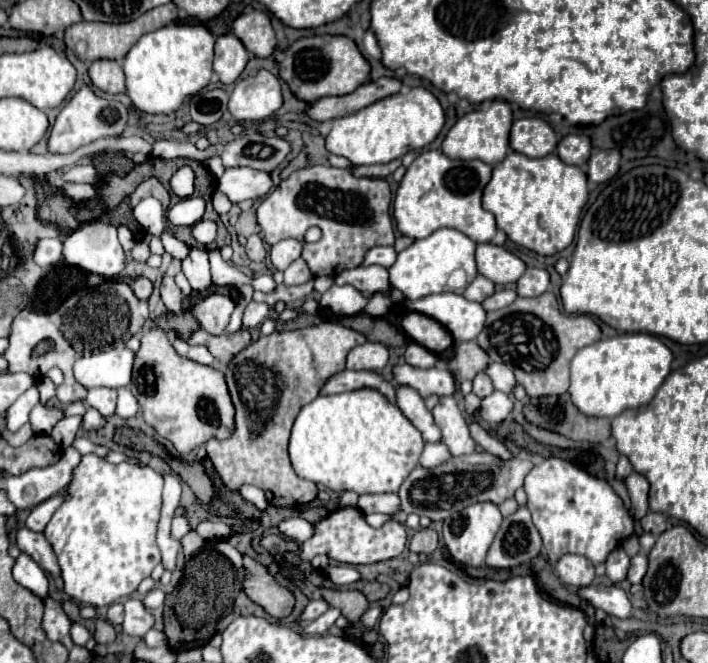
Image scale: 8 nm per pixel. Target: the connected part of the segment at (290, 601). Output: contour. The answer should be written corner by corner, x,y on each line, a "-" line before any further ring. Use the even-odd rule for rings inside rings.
245,557
245,565
249,569
249,577
243,583
243,591
247,593
247,597
261,605
271,617
287,617
295,605
293,593
287,587
279,585
275,577
267,571
267,567
257,563
255,559

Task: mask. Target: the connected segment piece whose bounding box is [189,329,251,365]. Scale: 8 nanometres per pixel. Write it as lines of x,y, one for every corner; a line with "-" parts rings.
199,329
191,335
189,343
191,345
205,345
219,363
227,365
239,351
243,351
251,343
251,335
247,329
241,329
235,335
209,335
207,331

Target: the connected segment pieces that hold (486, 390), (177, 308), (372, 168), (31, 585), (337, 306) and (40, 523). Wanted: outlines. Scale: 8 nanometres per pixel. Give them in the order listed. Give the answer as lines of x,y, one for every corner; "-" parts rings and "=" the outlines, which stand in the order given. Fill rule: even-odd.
479,373
479,377
473,379
473,393
479,395
481,399
487,397
487,395
491,395
493,391
495,391
495,387
493,387
493,381
489,379
489,375
=
163,277
161,283
161,299
165,303
165,307
171,313
181,313
181,305
183,305
183,293
177,287
177,283
173,281
173,277
=
387,163
387,165
367,165
367,167
353,167
353,173
357,177
387,177
395,171
395,165
397,163
=
21,553
21,555
15,559
13,577
15,577
15,581
19,581
23,587
31,589
35,595
47,597
49,579
47,579
47,575
43,573
43,569
41,569
39,565
35,565
35,561
33,561
27,553
=
331,285
321,295
321,307
331,309
335,315
357,315
363,313
369,297
351,285
=
59,493
59,495
53,495
51,499
47,499
45,503
37,505
33,508
30,514
28,515
25,526
35,533
41,533
45,529
45,525
49,523
51,515
55,513
55,509
67,499
67,493

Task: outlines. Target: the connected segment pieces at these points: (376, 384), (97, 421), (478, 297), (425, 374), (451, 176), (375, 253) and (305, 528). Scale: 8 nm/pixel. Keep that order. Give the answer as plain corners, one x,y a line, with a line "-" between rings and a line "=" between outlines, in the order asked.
339,371
331,375
325,385
321,387
321,395
335,395
335,393
345,393
345,391
355,391
361,387
373,387
379,389
389,401
395,403
395,385
387,383
381,375
377,373
367,373
367,371
=
89,407
89,413
85,413
85,417
83,417
83,427
85,427
87,431
93,431
93,429
103,427
103,423
105,423
103,415
101,415
97,409
91,409
91,407
=
477,275
475,281
465,289
463,297
467,297
469,301
477,301
477,303
483,303
489,295
495,293
495,283
489,281
487,277
483,275
=
395,365
395,383
415,387
421,397
429,395
455,395
455,377
447,369
415,369
411,365
=
439,151
421,153
407,169
393,201
397,229
413,239
429,237
441,227
451,227
475,243
489,243
497,233
495,217
481,207
481,195
491,179
493,167
483,161
457,161
=
375,247
375,249
369,249
363,265
381,265
381,267
391,267
395,263
395,249
393,247
=
289,517
289,519
281,521
281,523
279,523
279,531
281,531
285,537
289,537
289,539
293,539
293,541
297,541
297,543
305,543
307,539
313,537
313,527
311,527
311,523
305,521
305,519
301,519
301,517

